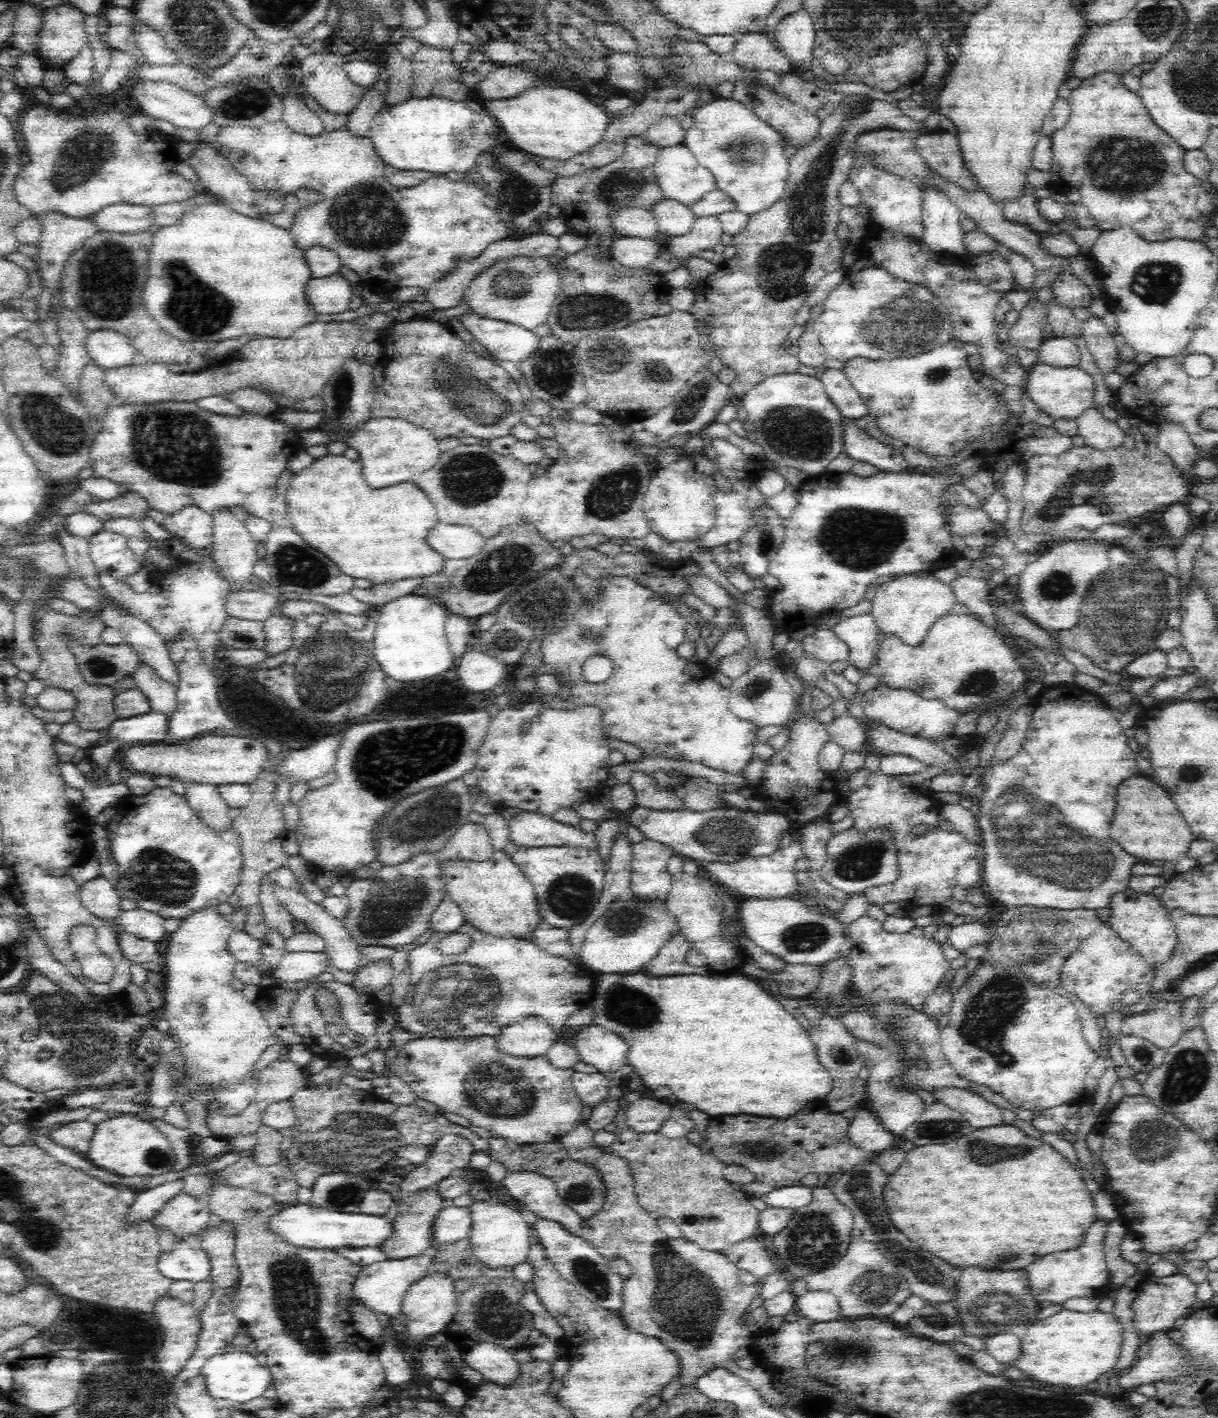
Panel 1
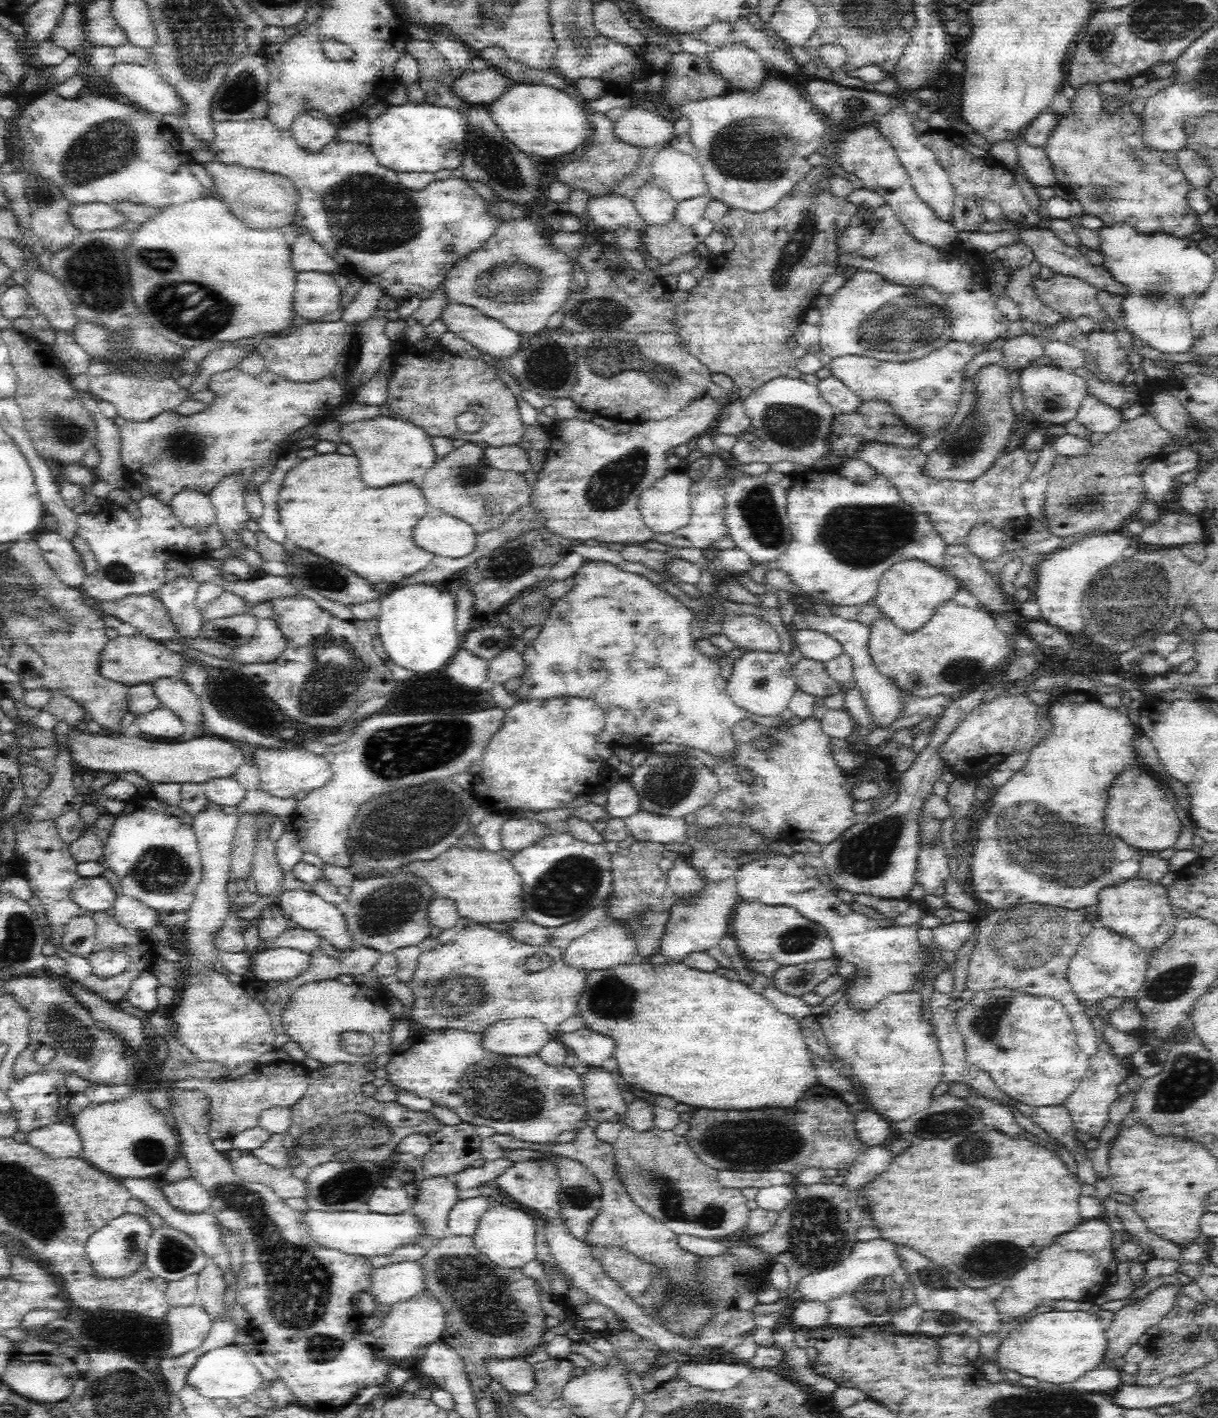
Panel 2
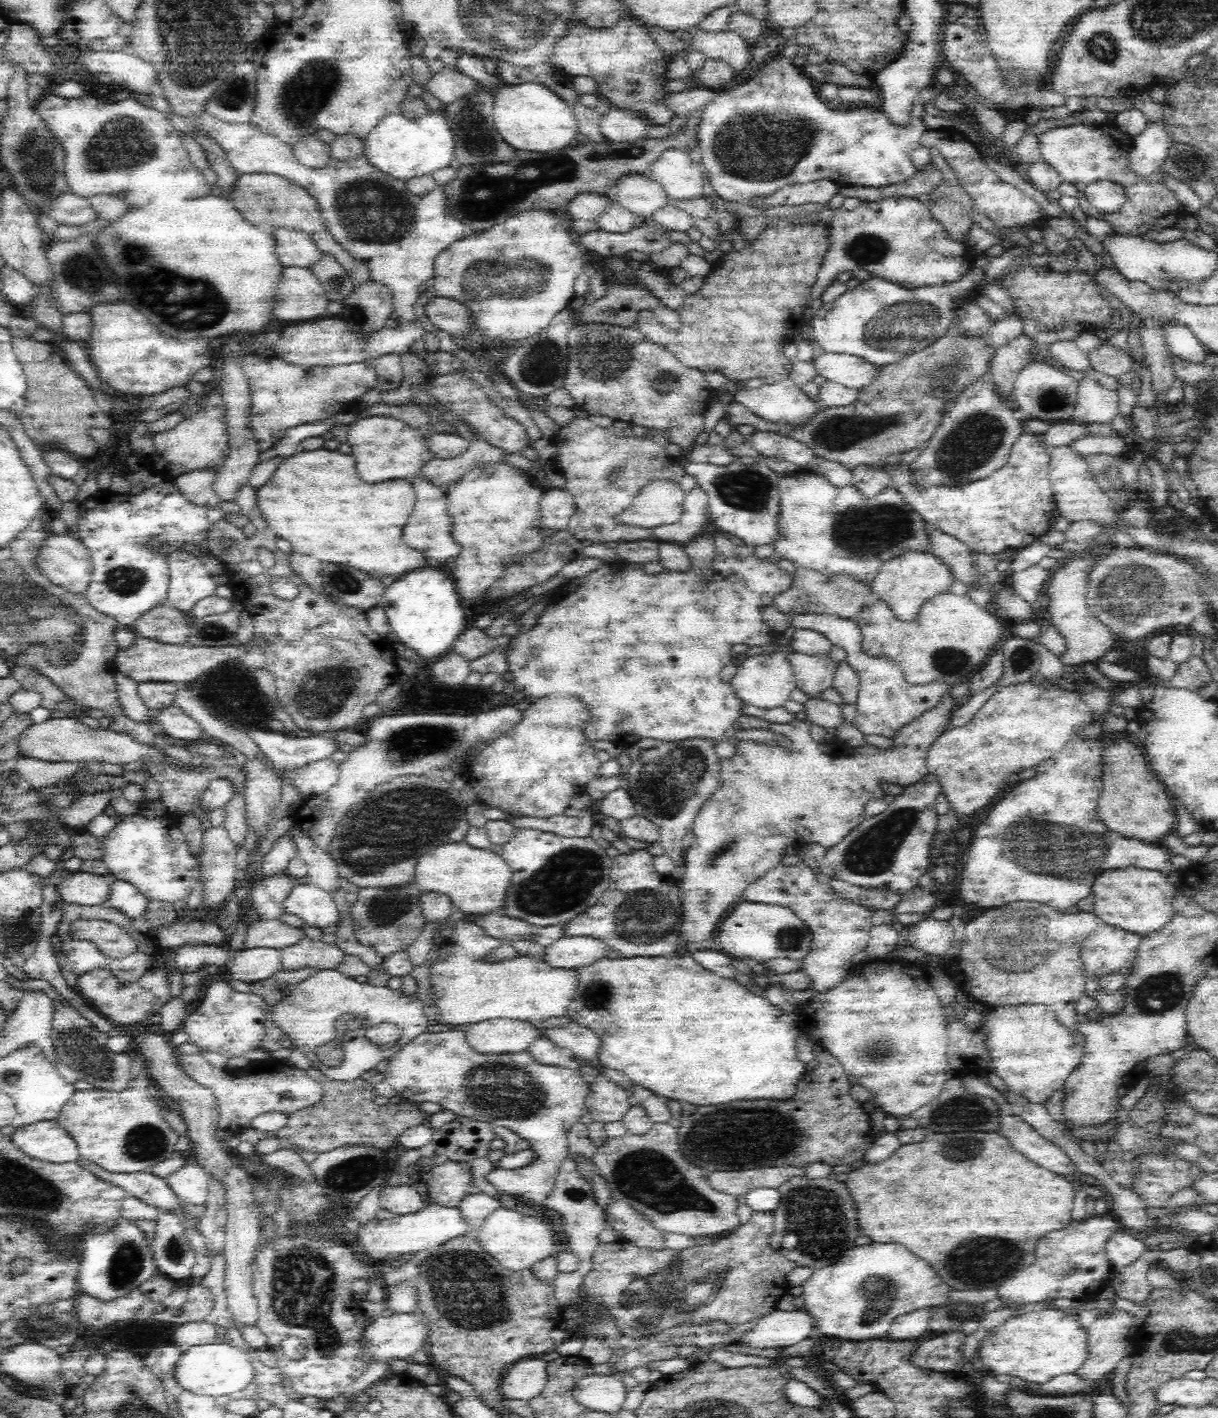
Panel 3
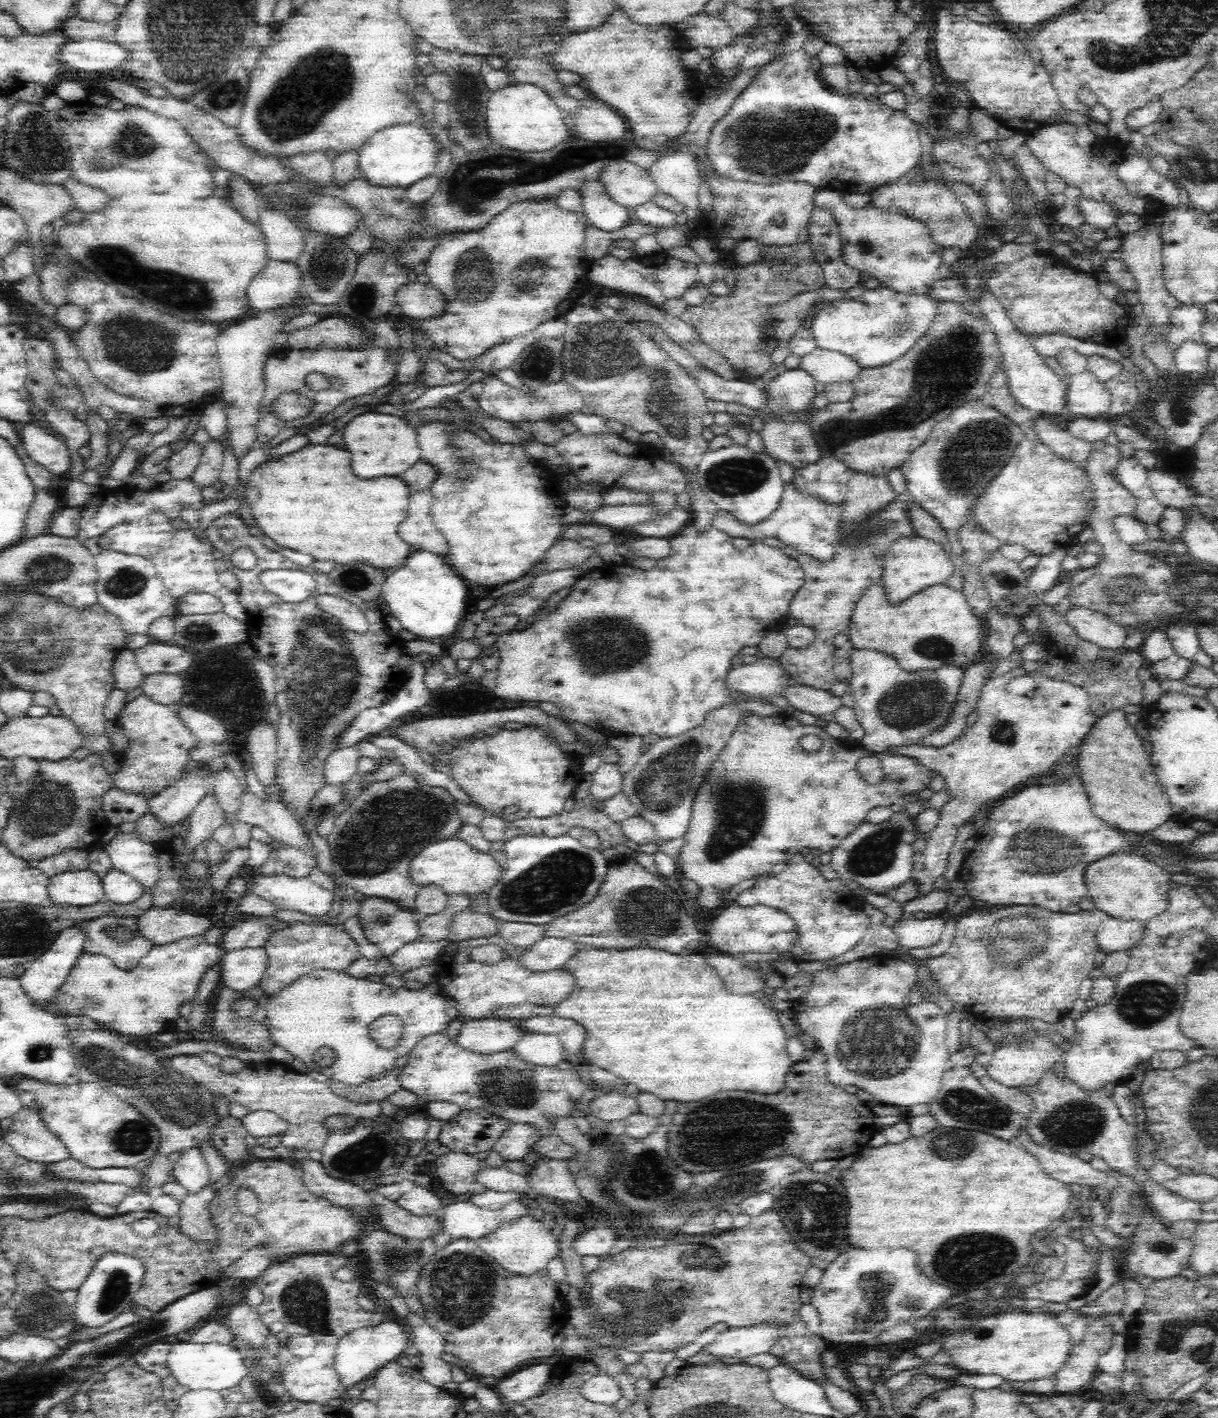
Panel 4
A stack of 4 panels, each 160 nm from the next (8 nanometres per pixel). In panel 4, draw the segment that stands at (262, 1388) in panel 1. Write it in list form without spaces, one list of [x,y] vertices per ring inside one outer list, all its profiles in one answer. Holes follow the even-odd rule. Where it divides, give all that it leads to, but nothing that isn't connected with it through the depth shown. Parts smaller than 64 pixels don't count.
[[[172,1342],[167,1358],[167,1367],[176,1379],[176,1383],[184,1387],[188,1392],[198,1392],[200,1390],[212,1390],[222,1392],[239,1387],[243,1378],[248,1374],[248,1367],[245,1365],[241,1352],[234,1348],[232,1344],[224,1343],[191,1343]]]

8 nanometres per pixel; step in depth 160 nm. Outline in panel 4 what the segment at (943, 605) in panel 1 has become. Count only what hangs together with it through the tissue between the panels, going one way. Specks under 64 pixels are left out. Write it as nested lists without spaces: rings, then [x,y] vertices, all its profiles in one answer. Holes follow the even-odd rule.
[[[917,534],[912,538],[898,538],[883,557],[881,585],[884,587],[888,602],[894,606],[928,587],[946,583],[956,570],[949,553],[942,549],[942,546]]]

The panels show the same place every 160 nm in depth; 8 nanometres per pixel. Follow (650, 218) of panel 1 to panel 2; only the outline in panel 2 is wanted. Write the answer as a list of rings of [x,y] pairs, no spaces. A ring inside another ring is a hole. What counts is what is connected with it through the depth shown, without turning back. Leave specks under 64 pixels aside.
[[[606,195],[598,198],[589,199],[587,202],[588,214],[592,216],[590,222],[593,228],[599,231],[616,231],[622,228],[629,230],[636,230],[638,233],[643,234],[646,231],[647,225],[643,216],[636,210],[634,201],[631,195]]]

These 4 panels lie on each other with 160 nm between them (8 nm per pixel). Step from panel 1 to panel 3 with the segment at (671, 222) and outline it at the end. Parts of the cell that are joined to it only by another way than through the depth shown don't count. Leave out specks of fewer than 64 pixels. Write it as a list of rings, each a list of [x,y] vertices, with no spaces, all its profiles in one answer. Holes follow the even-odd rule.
[[[628,173],[616,181],[617,203],[629,210],[639,221],[650,220],[651,216],[670,204],[663,186],[649,176]]]

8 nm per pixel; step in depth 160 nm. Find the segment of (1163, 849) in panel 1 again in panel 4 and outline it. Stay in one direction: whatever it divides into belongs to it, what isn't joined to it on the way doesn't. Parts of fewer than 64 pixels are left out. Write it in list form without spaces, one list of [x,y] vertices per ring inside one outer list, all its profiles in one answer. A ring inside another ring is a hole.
[[[1122,709],[1114,710],[1095,722],[1080,746],[1078,774],[1084,786],[1088,786],[1094,814],[1102,822],[1124,832],[1148,834],[1170,820],[1170,802],[1156,782],[1150,756],[1144,752],[1142,742],[1138,740],[1138,728],[1130,726],[1124,715]],[[1124,770],[1134,770],[1132,778],[1130,774],[1120,774]]]

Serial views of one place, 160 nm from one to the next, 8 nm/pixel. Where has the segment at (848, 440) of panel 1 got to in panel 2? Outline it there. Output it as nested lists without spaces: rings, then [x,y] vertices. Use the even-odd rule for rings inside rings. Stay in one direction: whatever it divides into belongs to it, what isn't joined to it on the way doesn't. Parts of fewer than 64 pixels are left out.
[[[874,441],[864,442],[857,451],[856,459],[868,464],[879,476],[887,477],[900,491],[900,497],[913,509],[928,515],[929,521],[948,545],[966,544],[966,534],[972,526],[987,522],[1000,529],[1002,524],[1013,524],[1021,529],[1028,520],[1022,502],[1022,482],[1033,469],[1029,455],[1020,447],[1006,456],[1001,455],[993,466],[976,481],[931,480],[918,472],[917,447],[903,448]]]

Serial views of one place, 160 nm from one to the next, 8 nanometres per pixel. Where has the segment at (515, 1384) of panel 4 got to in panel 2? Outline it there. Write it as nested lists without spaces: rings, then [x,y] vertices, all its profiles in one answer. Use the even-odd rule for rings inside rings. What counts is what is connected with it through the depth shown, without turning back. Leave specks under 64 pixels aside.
[[[484,1358],[484,1367],[488,1371],[492,1384],[508,1393],[528,1394],[535,1386],[534,1369],[524,1358]]]

